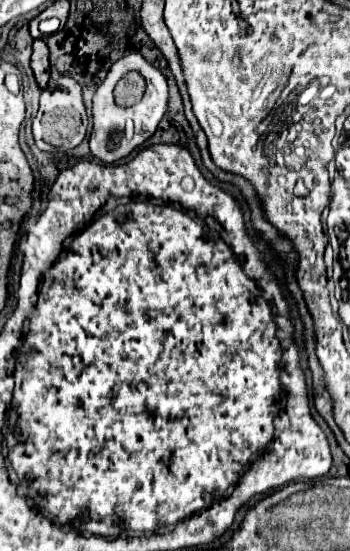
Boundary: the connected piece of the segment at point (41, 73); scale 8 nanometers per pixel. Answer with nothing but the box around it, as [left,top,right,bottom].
[32,39,50,89]

